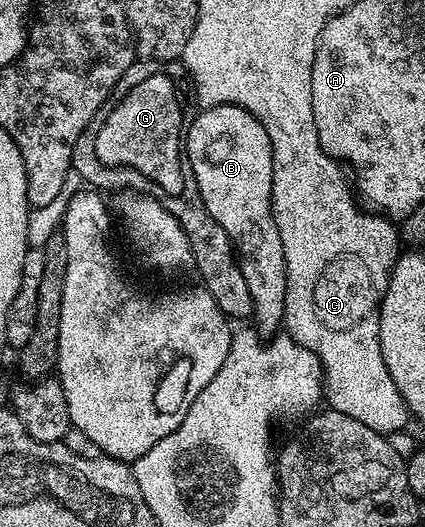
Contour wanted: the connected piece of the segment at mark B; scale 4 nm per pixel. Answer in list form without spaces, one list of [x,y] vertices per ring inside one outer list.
[[[226,104],[225,106],[213,106],[212,108],[202,109],[196,115],[195,120],[185,128],[185,160],[192,170],[193,178],[197,182],[197,190],[201,202],[205,202],[205,210],[209,210],[209,214],[213,218],[213,222],[217,222],[217,226],[221,226],[225,230],[225,234],[231,240],[233,251],[239,261],[239,269],[241,274],[245,274],[245,283],[249,285],[249,295],[253,297],[253,324],[260,333],[275,334],[283,328],[283,315],[285,314],[285,294],[287,293],[287,267],[285,266],[285,246],[281,246],[281,234],[277,234],[277,222],[271,213],[271,191],[273,190],[273,150],[269,142],[269,134],[265,134],[265,126],[261,126],[261,122],[257,122],[257,118],[253,118],[253,114],[246,112],[241,106],[233,106]]]

